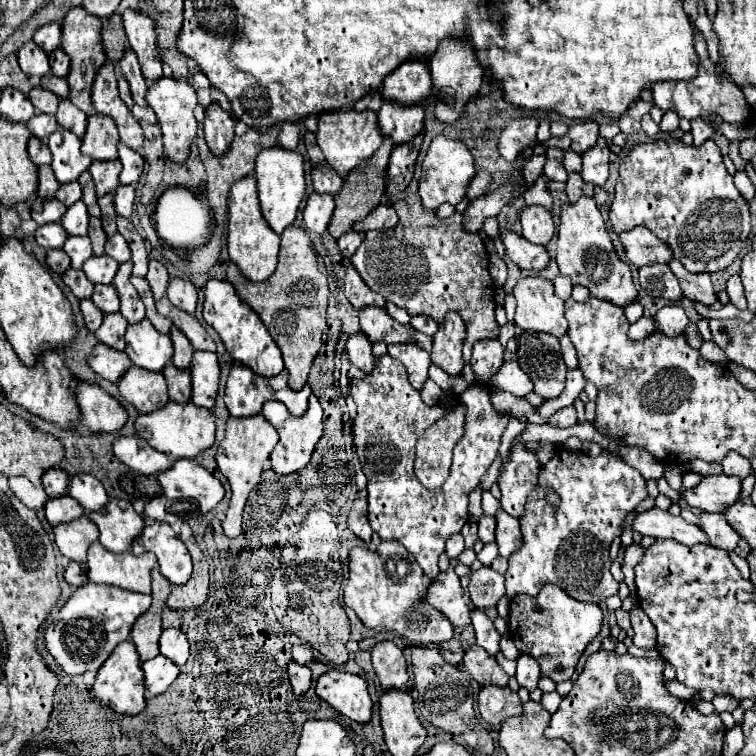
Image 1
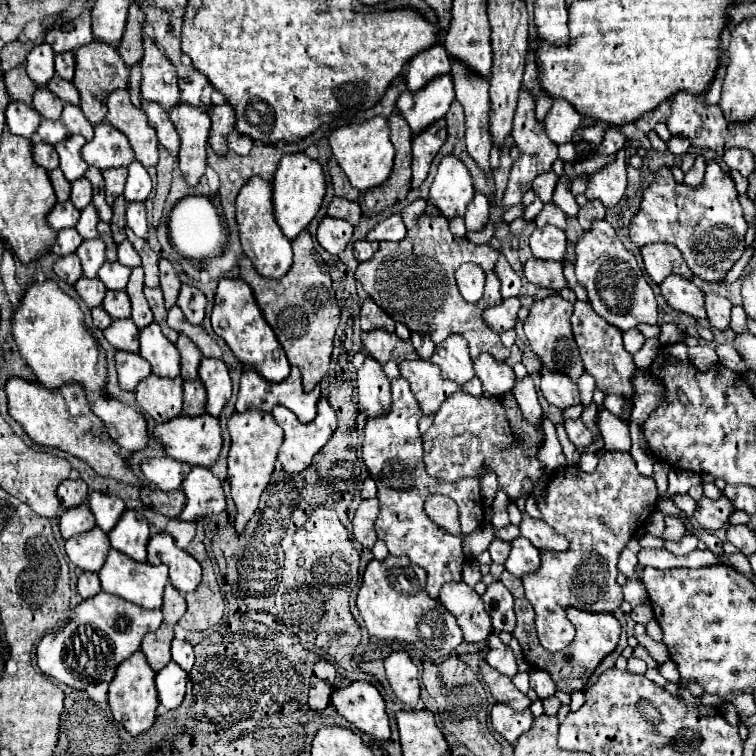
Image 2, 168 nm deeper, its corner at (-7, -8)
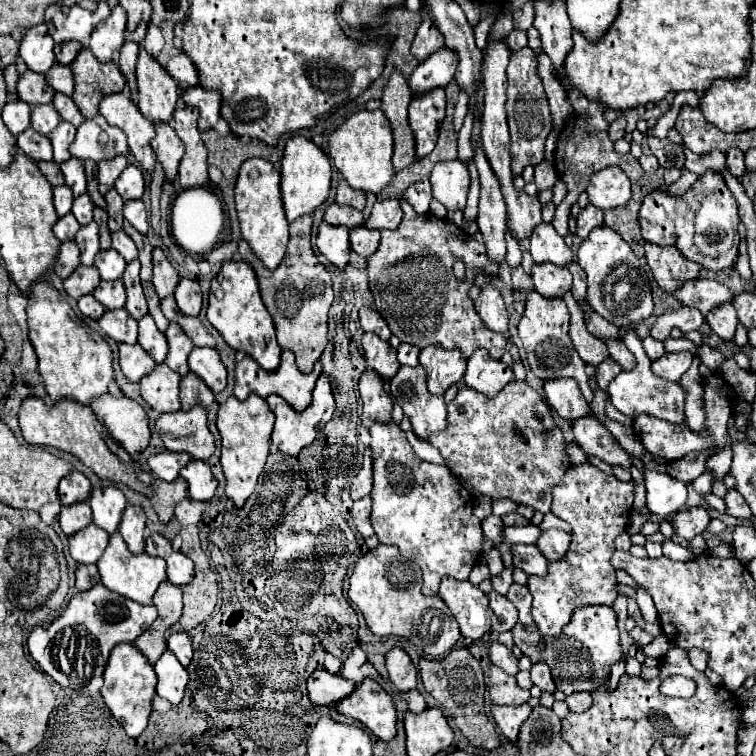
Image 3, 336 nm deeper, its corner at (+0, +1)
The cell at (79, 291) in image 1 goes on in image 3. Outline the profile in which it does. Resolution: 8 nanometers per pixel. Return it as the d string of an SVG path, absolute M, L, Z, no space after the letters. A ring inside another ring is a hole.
M79 265L63 283L67 295L71 295L73 299L79 299L83 295L89 295L97 289L97 285L101 283L101 277L99 277L99 271L95 267L85 267L85 265Z

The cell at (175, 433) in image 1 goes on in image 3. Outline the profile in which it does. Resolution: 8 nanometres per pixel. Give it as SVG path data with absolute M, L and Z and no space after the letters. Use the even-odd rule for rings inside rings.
M203 407L163 413L155 423L155 431L169 451L185 451L201 461L207 461L215 451L213 435L207 427L207 411Z

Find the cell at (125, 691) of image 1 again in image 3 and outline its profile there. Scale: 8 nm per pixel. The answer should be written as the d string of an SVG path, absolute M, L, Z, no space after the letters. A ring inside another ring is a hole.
M119 643L113 649L113 655L109 657L103 679L105 683L101 687L101 695L105 705L109 707L113 717L121 723L121 727L129 737L139 737L147 727L147 719L151 713L151 699L155 695L157 677L155 677L153 665L135 647L135 643Z

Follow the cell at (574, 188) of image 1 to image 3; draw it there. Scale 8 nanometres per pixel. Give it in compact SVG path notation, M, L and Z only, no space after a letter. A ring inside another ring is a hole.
M595 205L583 207L581 213L577 215L577 235L581 239L585 239L591 233L591 229L595 229L599 225L603 225L603 211Z

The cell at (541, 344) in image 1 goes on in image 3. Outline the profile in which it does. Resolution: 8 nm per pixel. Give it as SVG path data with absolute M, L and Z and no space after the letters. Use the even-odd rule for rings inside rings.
M549 379L543 383L543 391L549 405L563 419L577 419L589 413L589 405L583 399L575 379Z

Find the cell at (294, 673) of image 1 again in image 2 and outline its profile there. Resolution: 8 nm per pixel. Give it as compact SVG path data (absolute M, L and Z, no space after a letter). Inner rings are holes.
M312 676L312 680L310 680L310 696L308 696L310 710L316 710L316 712L324 710L330 704L332 692L334 692L332 684L328 684L328 682L318 680L316 676Z

